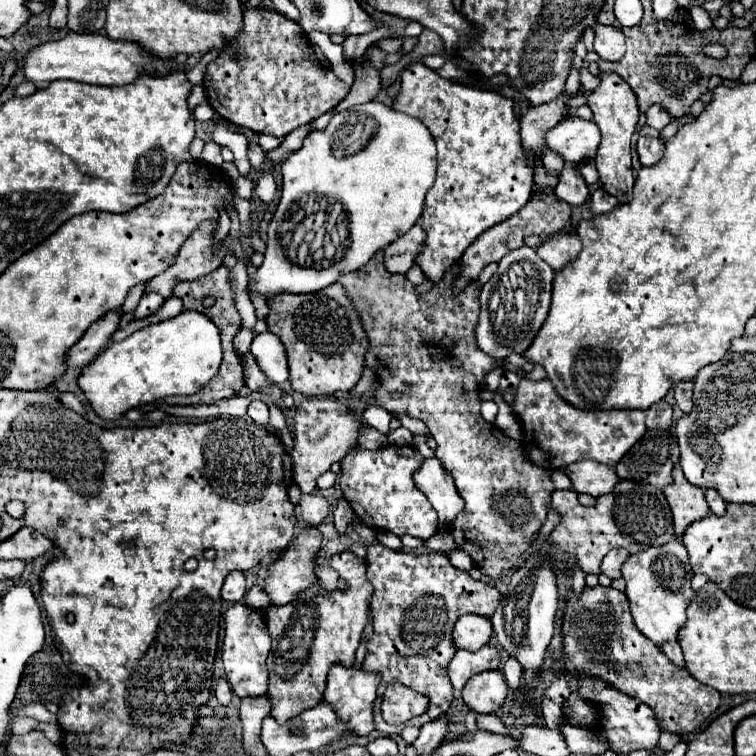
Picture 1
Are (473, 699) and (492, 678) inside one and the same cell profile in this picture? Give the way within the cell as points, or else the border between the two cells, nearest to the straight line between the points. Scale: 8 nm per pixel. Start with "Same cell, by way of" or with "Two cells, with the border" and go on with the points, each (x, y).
Same cell, by way of (476, 703)

